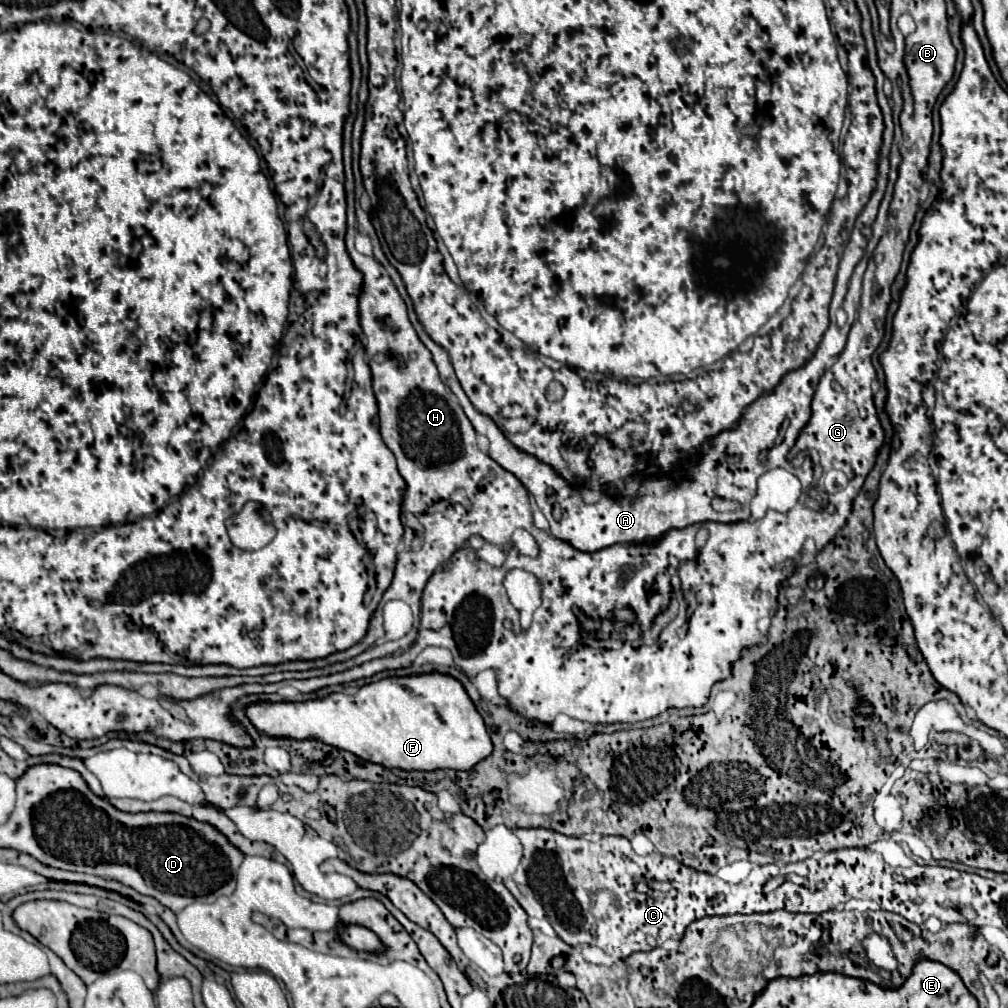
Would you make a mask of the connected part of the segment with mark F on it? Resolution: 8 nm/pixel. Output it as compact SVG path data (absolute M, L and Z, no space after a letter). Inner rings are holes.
M440 672L382 678L364 684L356 694L334 692L306 702L256 702L246 706L246 716L262 736L318 740L386 768L470 770L492 754L492 740L468 692L456 678Z

